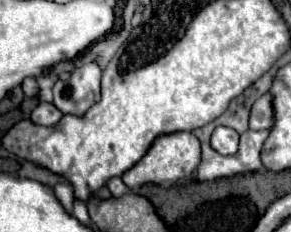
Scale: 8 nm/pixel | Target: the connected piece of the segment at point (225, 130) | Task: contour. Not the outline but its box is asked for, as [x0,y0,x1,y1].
[211,127,239,155]

